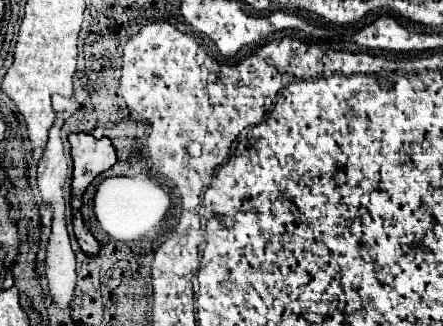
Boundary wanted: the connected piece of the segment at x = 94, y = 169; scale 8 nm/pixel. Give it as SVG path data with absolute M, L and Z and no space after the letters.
M72 133L68 135L70 155L74 161L74 179L72 179L72 197L82 197L90 181L110 169L116 163L116 153L108 137L96 139L90 133Z

